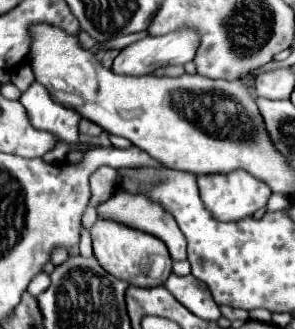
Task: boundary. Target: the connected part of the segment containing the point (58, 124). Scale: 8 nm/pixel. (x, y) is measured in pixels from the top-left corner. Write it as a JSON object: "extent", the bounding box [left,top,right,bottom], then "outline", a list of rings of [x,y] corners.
{"extent":[19,82,79,144],"outline":[[[33,82],[27,92],[19,98],[19,102],[25,106],[31,124],[37,130],[47,130],[55,134],[61,142],[77,144],[79,142],[79,112],[73,108],[67,108],[63,104],[57,104],[47,90],[41,88],[39,82]]]}

